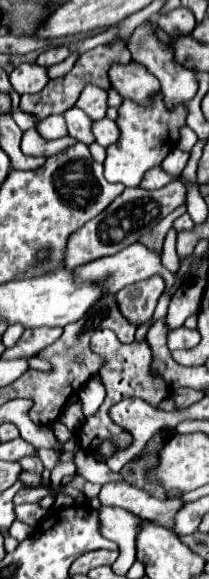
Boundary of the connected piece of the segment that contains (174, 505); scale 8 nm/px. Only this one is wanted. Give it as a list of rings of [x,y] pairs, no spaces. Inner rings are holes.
[[[108,483],[100,489],[98,499],[102,505],[122,507],[140,519],[154,521],[170,531],[174,531],[174,515],[180,511],[182,501],[180,499],[156,499],[150,493],[136,489],[128,483]]]

